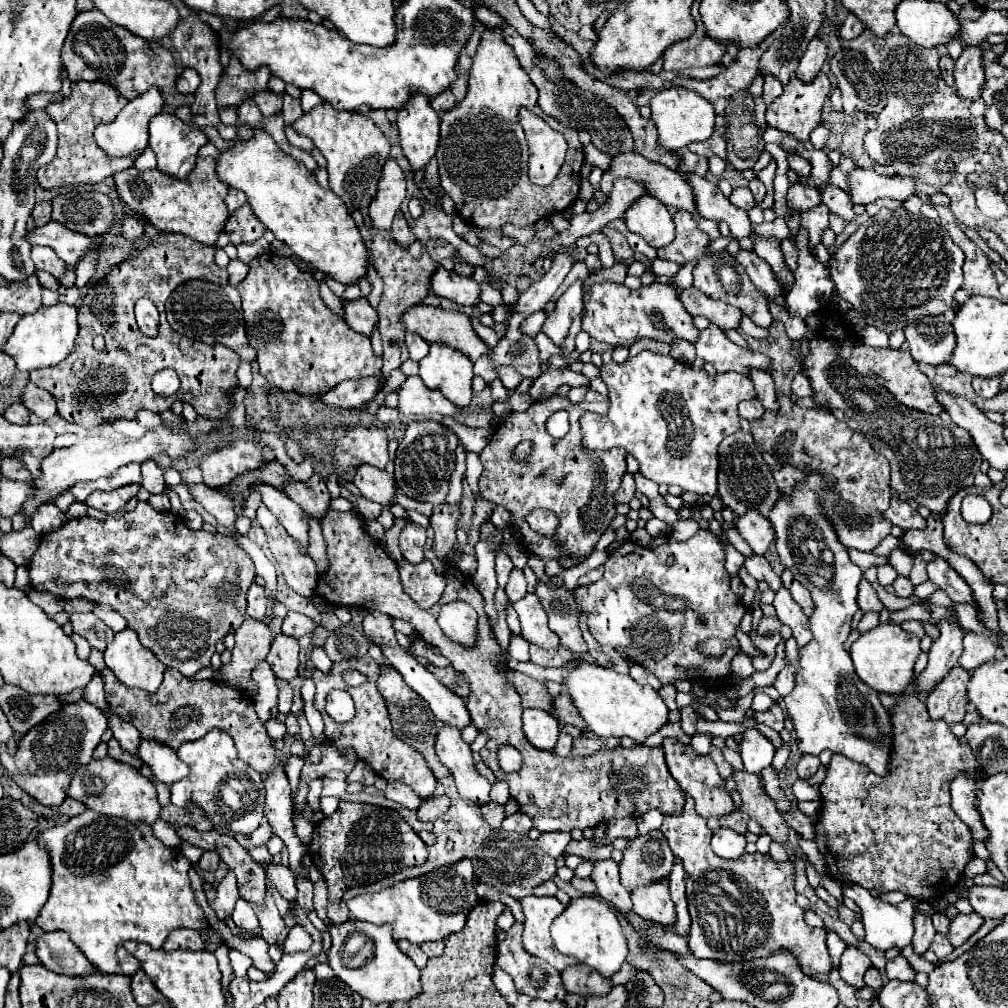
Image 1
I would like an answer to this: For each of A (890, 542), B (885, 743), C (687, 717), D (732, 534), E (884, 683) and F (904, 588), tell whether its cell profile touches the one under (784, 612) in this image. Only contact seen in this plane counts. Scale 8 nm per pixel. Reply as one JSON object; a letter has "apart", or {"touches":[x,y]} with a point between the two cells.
{"A":"apart","B":{"touches":[811,633]},"C":"apart","D":"apart","E":"apart","F":"apart"}

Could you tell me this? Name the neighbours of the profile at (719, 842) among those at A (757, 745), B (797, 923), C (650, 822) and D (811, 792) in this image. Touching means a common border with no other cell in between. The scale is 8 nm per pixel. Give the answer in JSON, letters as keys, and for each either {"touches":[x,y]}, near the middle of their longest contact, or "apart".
{"A":"apart","B":{"touches":[720,856]},"C":"apart","D":"apart"}

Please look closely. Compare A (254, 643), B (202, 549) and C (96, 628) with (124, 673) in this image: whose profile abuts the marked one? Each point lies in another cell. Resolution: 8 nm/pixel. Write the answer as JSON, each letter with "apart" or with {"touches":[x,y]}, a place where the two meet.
{"A":"apart","B":{"touches":[145,647]},"C":{"touches":[110,642]}}

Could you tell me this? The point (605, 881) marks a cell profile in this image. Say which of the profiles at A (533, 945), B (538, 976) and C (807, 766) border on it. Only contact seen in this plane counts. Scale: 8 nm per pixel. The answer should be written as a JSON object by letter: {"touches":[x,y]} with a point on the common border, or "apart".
{"A":"apart","B":"apart","C":"apart"}

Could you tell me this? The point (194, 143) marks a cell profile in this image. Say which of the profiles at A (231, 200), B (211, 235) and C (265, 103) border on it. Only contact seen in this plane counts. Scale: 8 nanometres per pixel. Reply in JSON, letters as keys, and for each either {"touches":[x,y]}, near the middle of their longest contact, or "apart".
{"A":"apart","B":{"touches":[178,177]},"C":"apart"}

